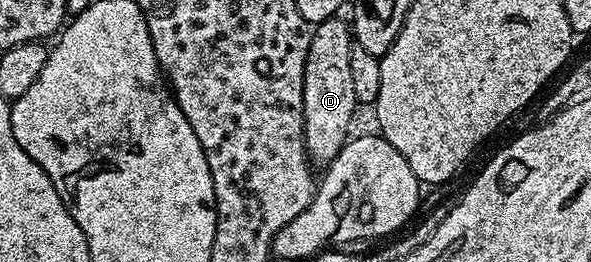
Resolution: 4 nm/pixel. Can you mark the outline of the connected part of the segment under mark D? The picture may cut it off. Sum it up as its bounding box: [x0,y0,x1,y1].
[303,17,357,164]

